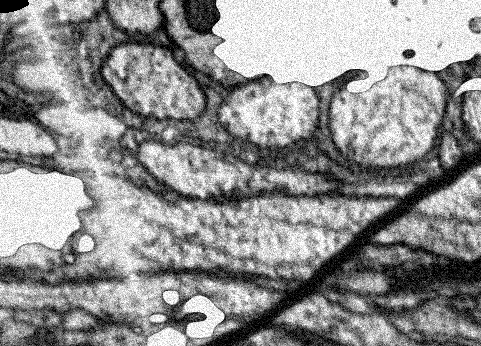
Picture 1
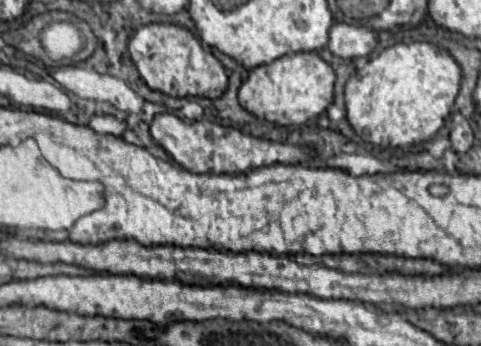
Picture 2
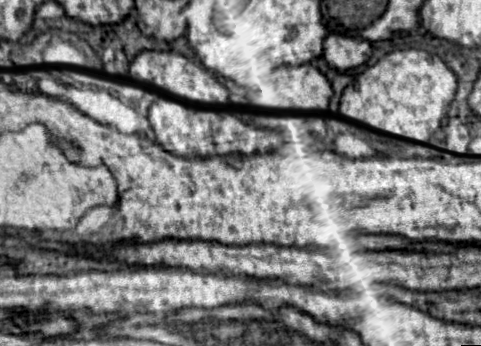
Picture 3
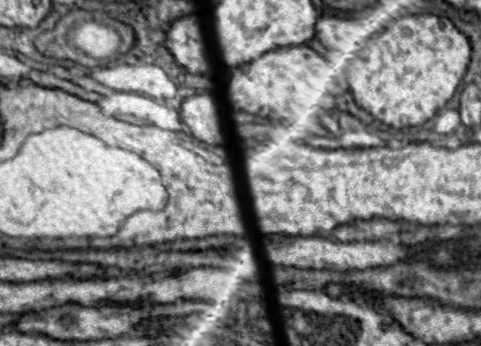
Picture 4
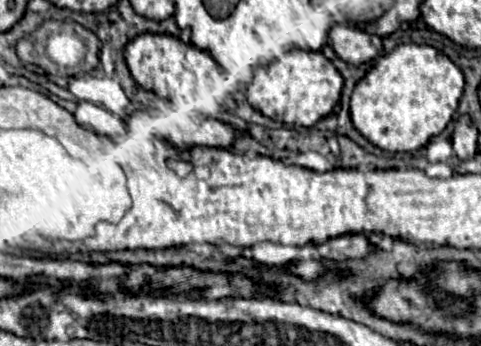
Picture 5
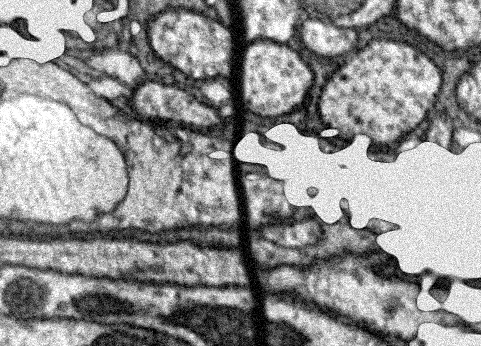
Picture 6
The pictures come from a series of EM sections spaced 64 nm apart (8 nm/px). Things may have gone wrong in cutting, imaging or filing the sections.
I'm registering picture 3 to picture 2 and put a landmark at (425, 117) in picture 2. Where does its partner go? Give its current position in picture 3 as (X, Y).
(422, 119)

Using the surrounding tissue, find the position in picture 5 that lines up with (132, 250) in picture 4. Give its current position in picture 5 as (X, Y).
(95, 253)

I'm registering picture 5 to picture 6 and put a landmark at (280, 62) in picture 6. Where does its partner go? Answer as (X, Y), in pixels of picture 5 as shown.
(312, 71)

